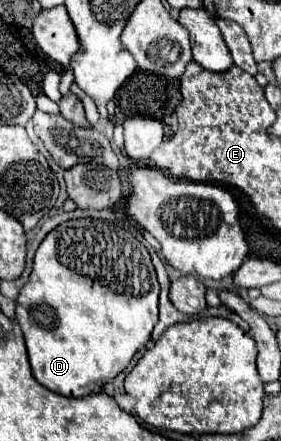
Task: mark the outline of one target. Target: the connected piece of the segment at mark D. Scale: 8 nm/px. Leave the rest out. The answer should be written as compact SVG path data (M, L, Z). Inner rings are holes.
M78 218L78 220L68 220L68 224L60 224L60 228L54 228L44 242L40 244L40 248L36 250L34 256L34 270L30 274L30 280L22 286L18 298L16 298L16 318L18 324L24 332L26 338L26 348L28 348L28 358L30 358L30 366L34 372L34 378L46 386L52 392L58 392L62 396L80 398L92 394L92 384L90 382L100 382L100 380L114 380L134 358L134 354L150 340L152 328L158 322L158 294L160 294L160 284L156 278L156 270L152 266L150 254L146 250L146 246L136 240L130 232L126 232L124 228L106 222L106 220L94 220L94 218Z

